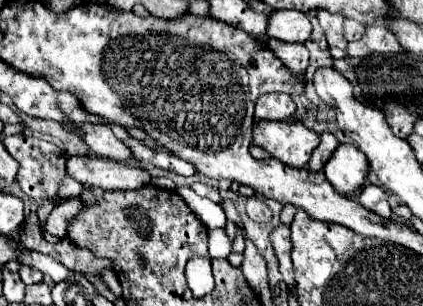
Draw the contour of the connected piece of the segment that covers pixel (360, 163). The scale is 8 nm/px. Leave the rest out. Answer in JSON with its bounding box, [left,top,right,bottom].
[323,143,369,195]

